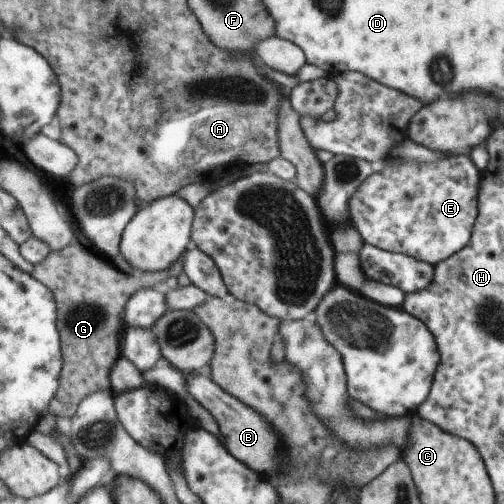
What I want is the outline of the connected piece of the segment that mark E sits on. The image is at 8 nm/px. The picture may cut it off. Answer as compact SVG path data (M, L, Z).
M463 154L440 156L428 163L404 162L383 164L373 168L373 172L361 181L357 190L348 198L347 208L349 222L357 229L363 243L367 243L374 247L377 246L378 249L387 250L387 252L390 253L401 253L402 255L407 255L408 257L423 261L430 265L437 265L438 262L445 261L446 258L453 256L455 252L461 250L469 240L473 223L475 222L475 218L477 218L478 204L476 196L478 193L480 177L481 172L478 170L478 167L475 166L473 160L469 156Z

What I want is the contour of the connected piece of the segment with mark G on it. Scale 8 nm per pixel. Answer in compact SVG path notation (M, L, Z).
M76 241L69 242L57 252L51 252L40 264L34 265L31 276L38 279L43 286L48 287L59 298L59 330L63 330L63 350L61 354L61 375L55 395L55 402L51 402L50 413L59 418L71 418L74 416L82 398L97 392L107 391L109 388L109 368L119 356L119 342L117 336L121 332L121 312L124 312L126 302L130 296L142 287L151 287L153 284L165 280L169 276L177 277L182 271L183 258L177 258L167 270L155 270L155 272L119 272L111 268L109 264L97 260L89 252L85 252Z

